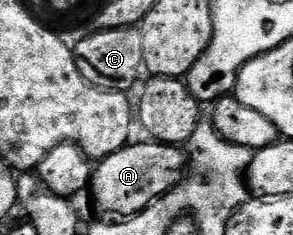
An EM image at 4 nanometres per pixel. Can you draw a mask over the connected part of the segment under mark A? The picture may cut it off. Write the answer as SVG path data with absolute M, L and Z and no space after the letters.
M149 139L141 140L135 140L93 166L89 196L94 196L95 207L102 213L110 213L106 215L111 218L136 215L187 180L185 148Z

